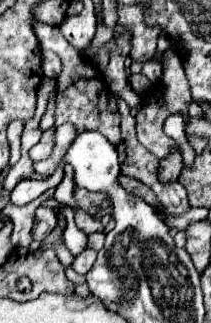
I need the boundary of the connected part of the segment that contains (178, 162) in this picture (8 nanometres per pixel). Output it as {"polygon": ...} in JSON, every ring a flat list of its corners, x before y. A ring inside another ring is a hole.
{"polygon":[[174,153,174,155,170,155,170,159,160,161,160,179,162,181,178,179,180,169,182,169,182,157,178,153]]}

